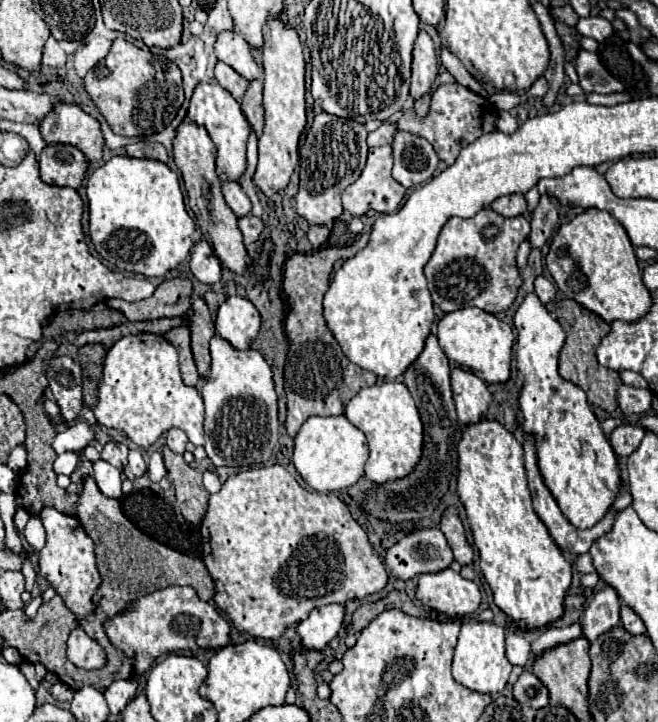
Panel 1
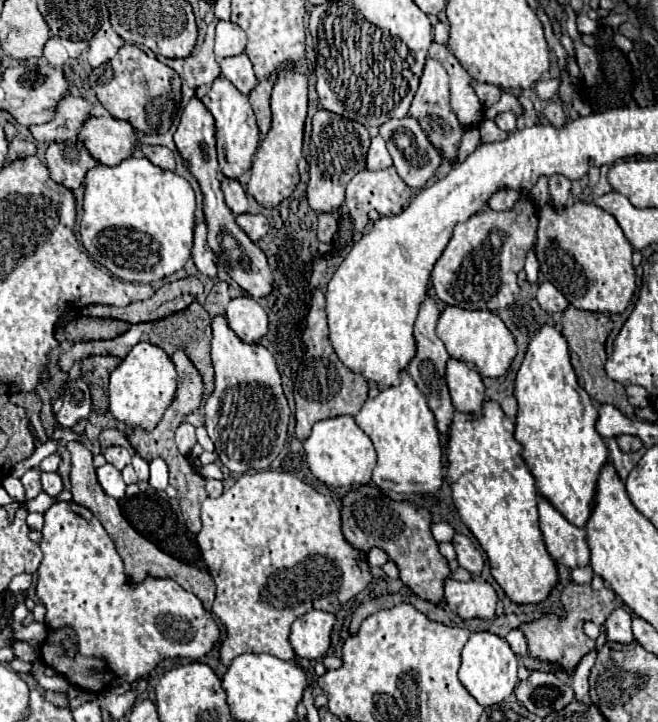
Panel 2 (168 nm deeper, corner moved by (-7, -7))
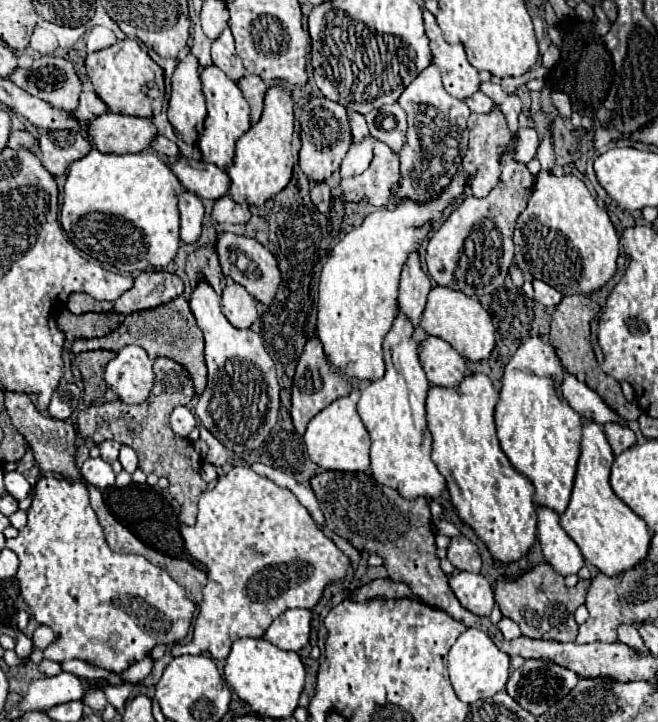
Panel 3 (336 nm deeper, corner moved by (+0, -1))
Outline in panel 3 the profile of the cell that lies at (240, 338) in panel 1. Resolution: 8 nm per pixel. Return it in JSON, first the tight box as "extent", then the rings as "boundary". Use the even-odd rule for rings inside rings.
{"extent":[222,283,256,329],"boundary":[[[228,283],[222,293],[222,313],[238,329],[248,329],[256,319],[256,301],[254,297],[238,283]]]}

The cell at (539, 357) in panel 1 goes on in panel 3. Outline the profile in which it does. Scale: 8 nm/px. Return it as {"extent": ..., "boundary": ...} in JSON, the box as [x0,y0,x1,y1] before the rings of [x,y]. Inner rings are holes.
{"extent":[496,335,584,515],"boundary":[[[534,335],[518,347],[504,367],[500,401],[496,405],[496,429],[502,451],[516,471],[532,481],[536,489],[534,503],[554,509],[560,515],[570,503],[584,425],[582,417],[570,409],[568,401],[556,389],[562,377],[564,367],[556,349],[546,339]]]}

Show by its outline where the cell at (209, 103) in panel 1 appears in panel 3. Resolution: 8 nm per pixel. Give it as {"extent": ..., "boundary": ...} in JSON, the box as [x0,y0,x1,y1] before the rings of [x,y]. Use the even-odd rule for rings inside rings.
{"extent":[198,67,250,169],"boundary":[[[204,67],[200,73],[202,79],[202,91],[208,105],[208,117],[204,121],[204,131],[198,139],[198,147],[202,153],[202,159],[206,163],[218,165],[220,169],[226,169],[234,163],[236,153],[236,141],[250,129],[250,109],[246,105],[246,99],[242,97],[242,91],[234,81],[230,81],[224,71],[218,67]]]}

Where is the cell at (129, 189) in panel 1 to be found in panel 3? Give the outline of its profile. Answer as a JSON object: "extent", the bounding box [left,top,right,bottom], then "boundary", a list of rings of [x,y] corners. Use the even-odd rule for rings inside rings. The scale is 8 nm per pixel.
{"extent":[60,149,184,275],"boundary":[[[92,149],[86,157],[74,161],[68,169],[60,223],[70,241],[80,251],[104,265],[112,265],[118,271],[130,275],[150,271],[150,267],[162,271],[176,257],[180,245],[178,193],[182,191],[184,187],[174,171],[152,149],[126,155],[104,155],[98,149]]]}

